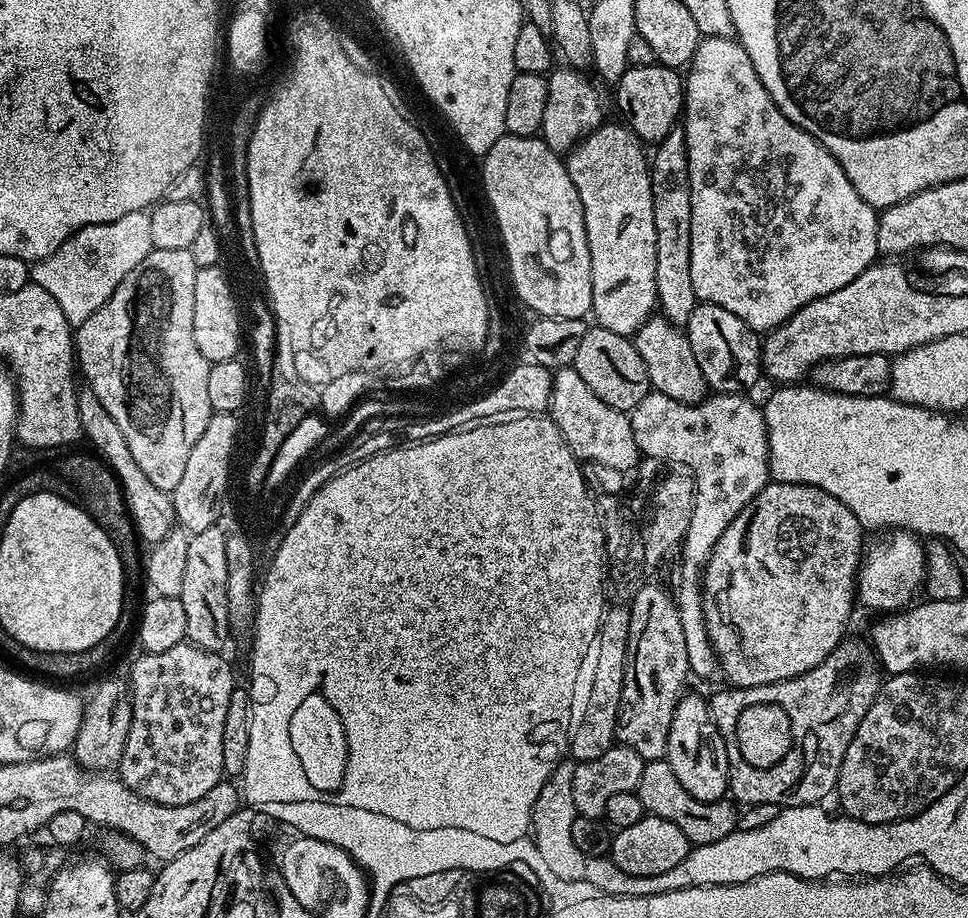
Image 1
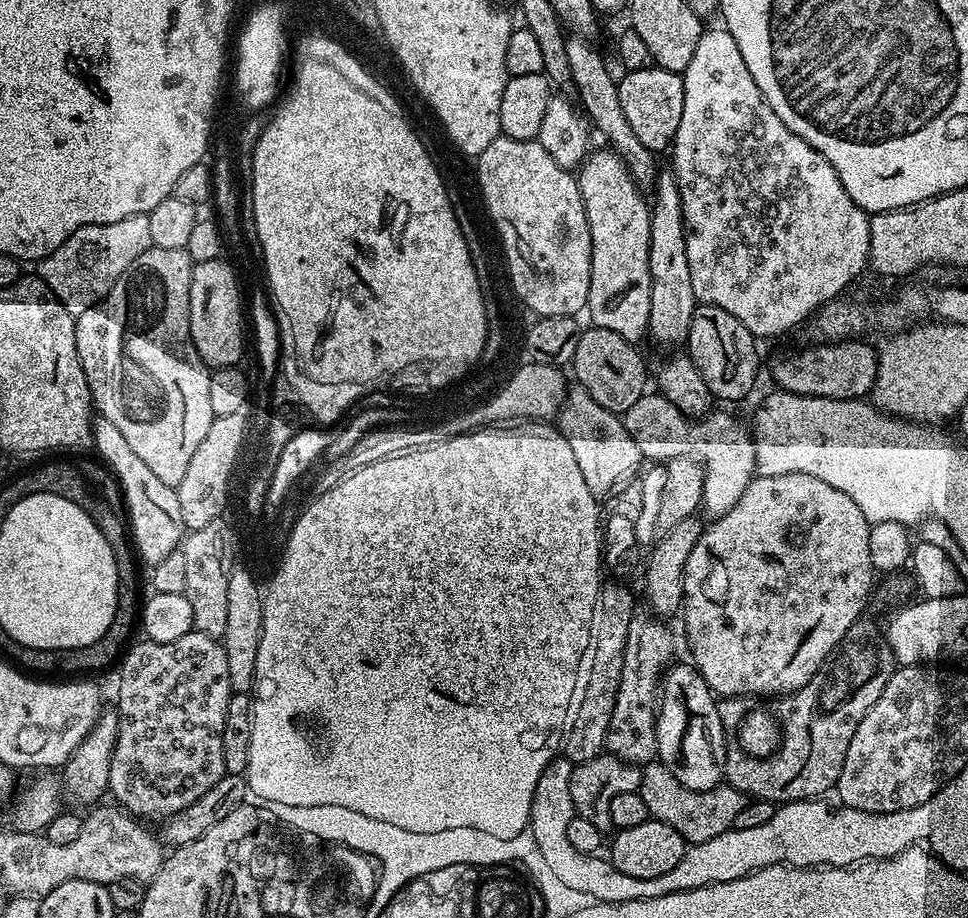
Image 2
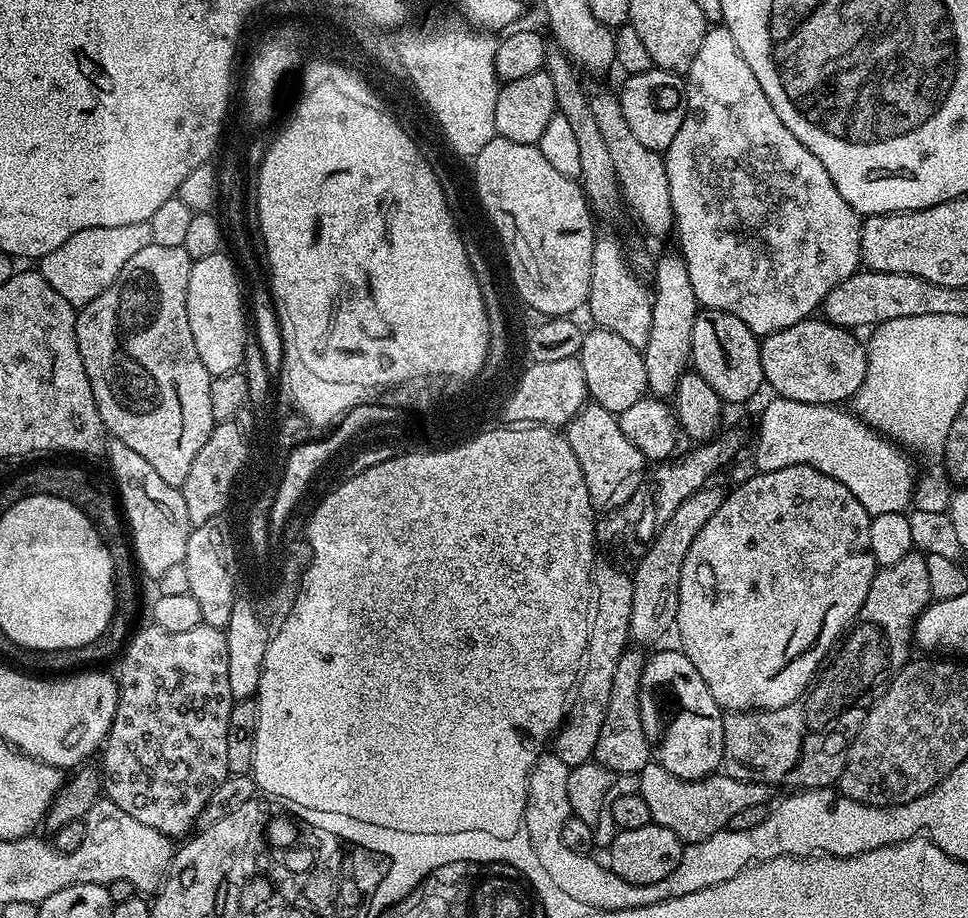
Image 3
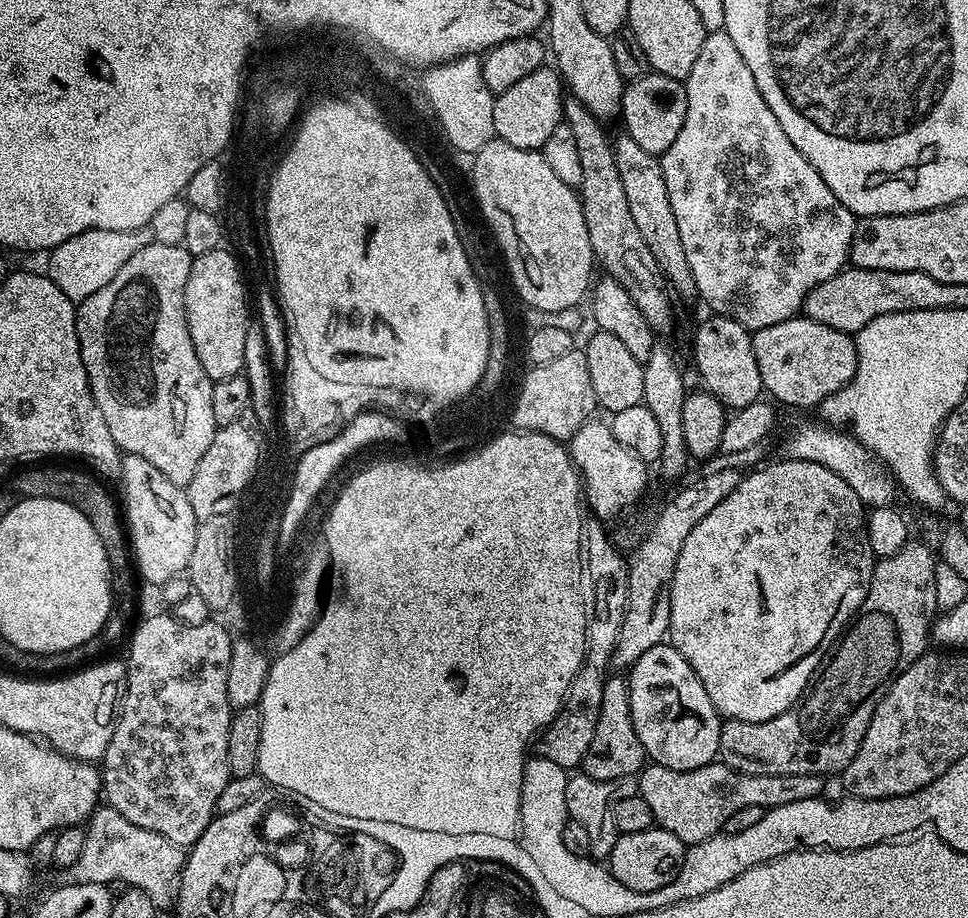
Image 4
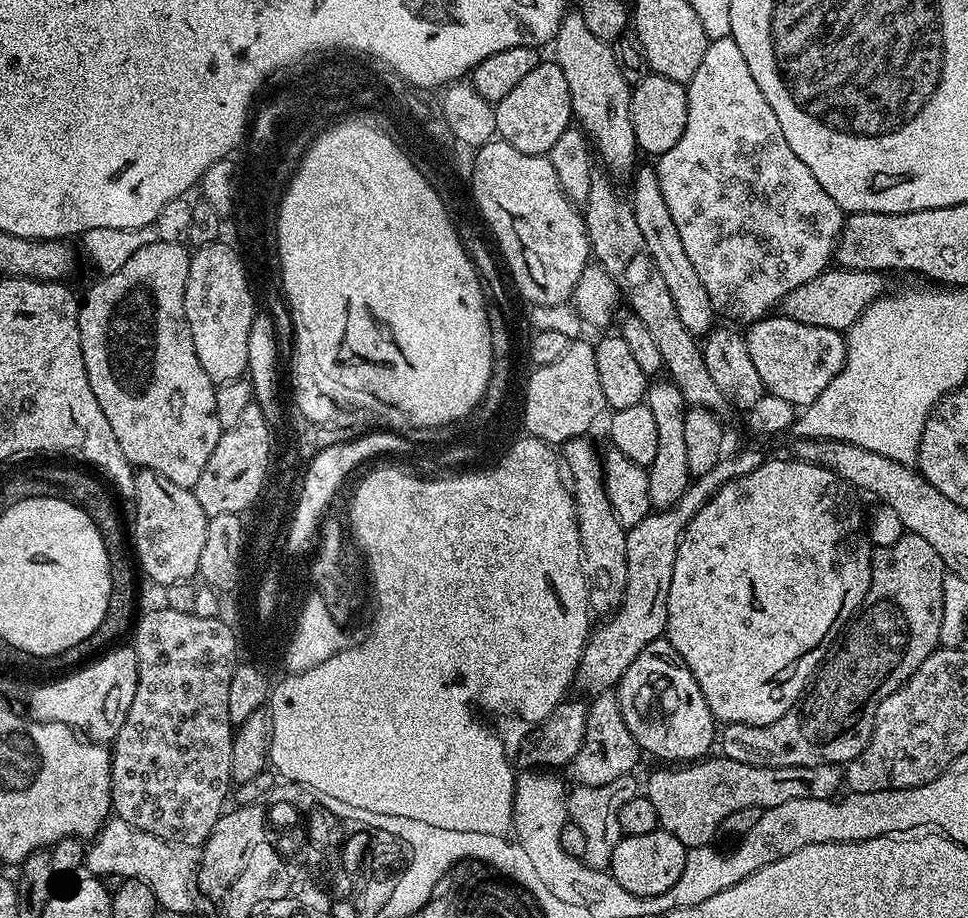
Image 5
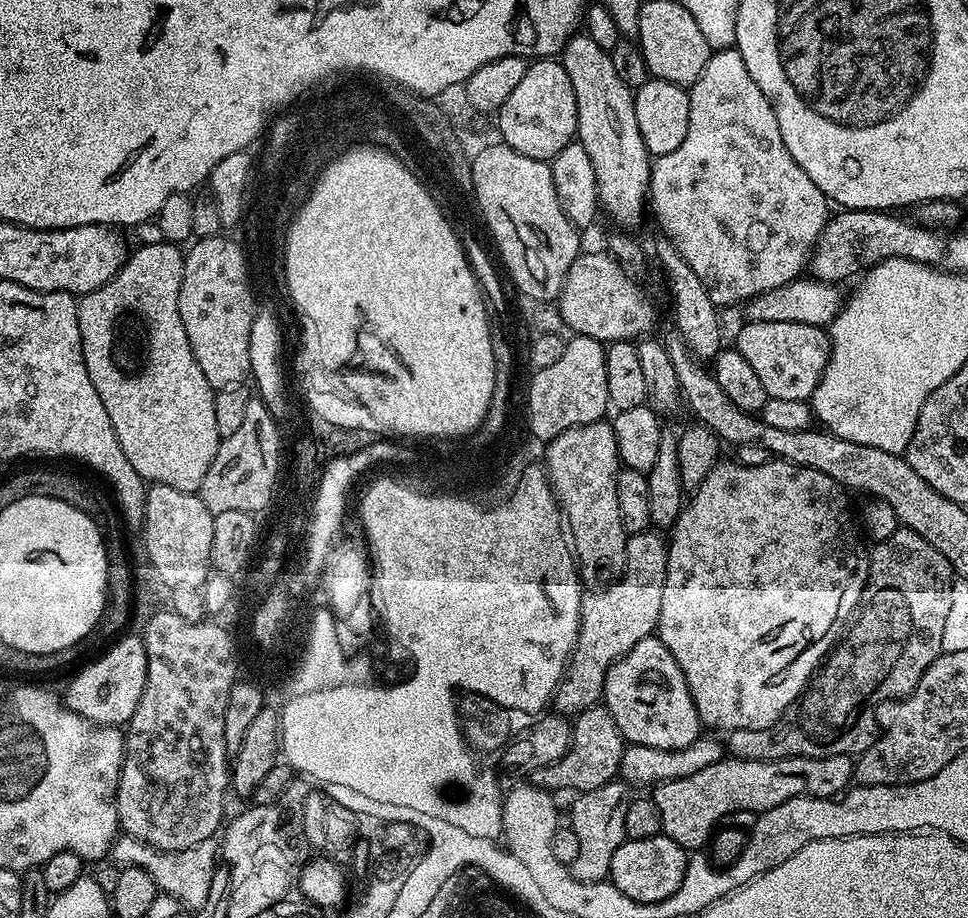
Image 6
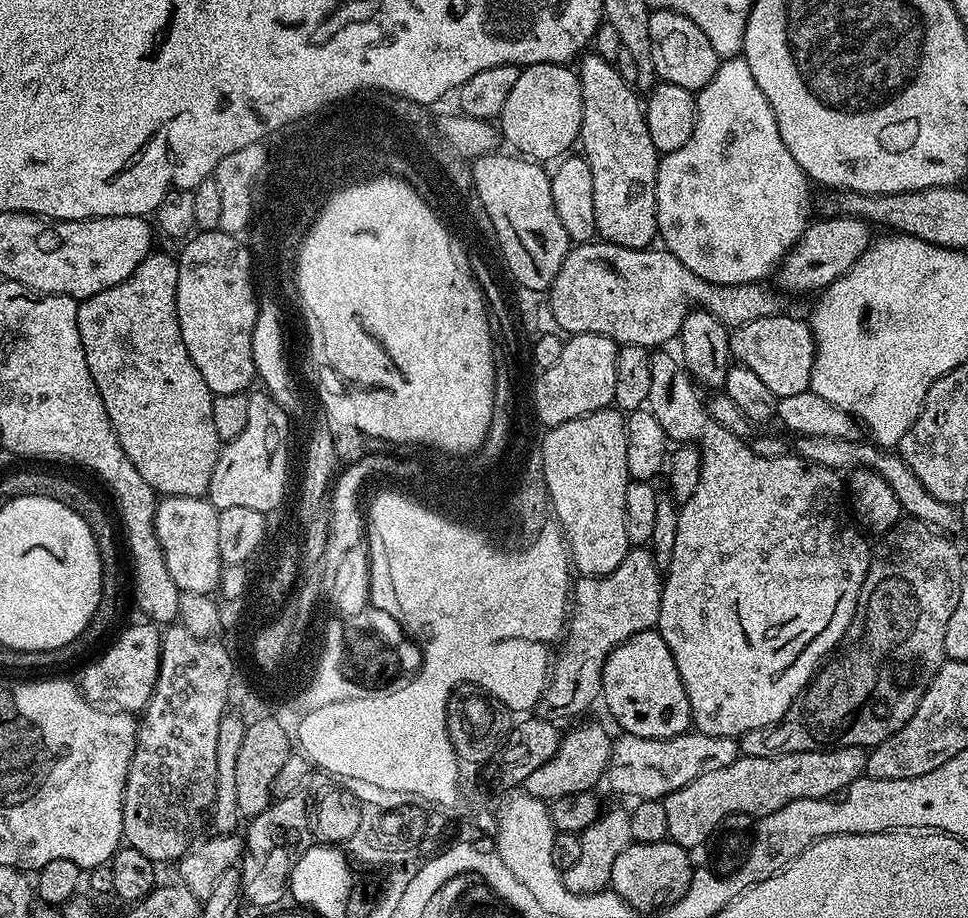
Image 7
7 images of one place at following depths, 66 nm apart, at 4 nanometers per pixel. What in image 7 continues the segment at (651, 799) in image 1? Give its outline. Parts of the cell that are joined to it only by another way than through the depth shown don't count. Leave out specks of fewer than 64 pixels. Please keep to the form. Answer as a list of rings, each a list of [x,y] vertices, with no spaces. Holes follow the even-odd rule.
[[[825,748],[819,752],[762,758],[739,755],[730,766],[710,770],[710,774],[702,774],[702,778],[694,778],[694,782],[682,786],[682,790],[674,790],[664,797],[668,839],[689,850],[703,844],[705,847],[728,816],[759,818],[782,810],[786,802],[835,797],[865,775],[867,766],[868,752],[862,748]]]

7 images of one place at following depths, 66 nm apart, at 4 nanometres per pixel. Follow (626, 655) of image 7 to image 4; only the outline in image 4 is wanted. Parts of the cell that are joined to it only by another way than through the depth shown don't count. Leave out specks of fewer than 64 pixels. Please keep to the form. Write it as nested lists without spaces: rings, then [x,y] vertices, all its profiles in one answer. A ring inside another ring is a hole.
[[[665,642],[646,650],[646,654],[632,664],[626,679],[630,694],[630,718],[644,747],[644,755],[651,763],[670,766],[670,770],[681,772],[698,770],[698,766],[706,766],[717,759],[722,717],[714,702],[710,702],[710,694],[706,694],[702,682],[698,682],[698,674],[694,674],[690,662],[686,662],[686,658],[682,658],[671,643]]]

